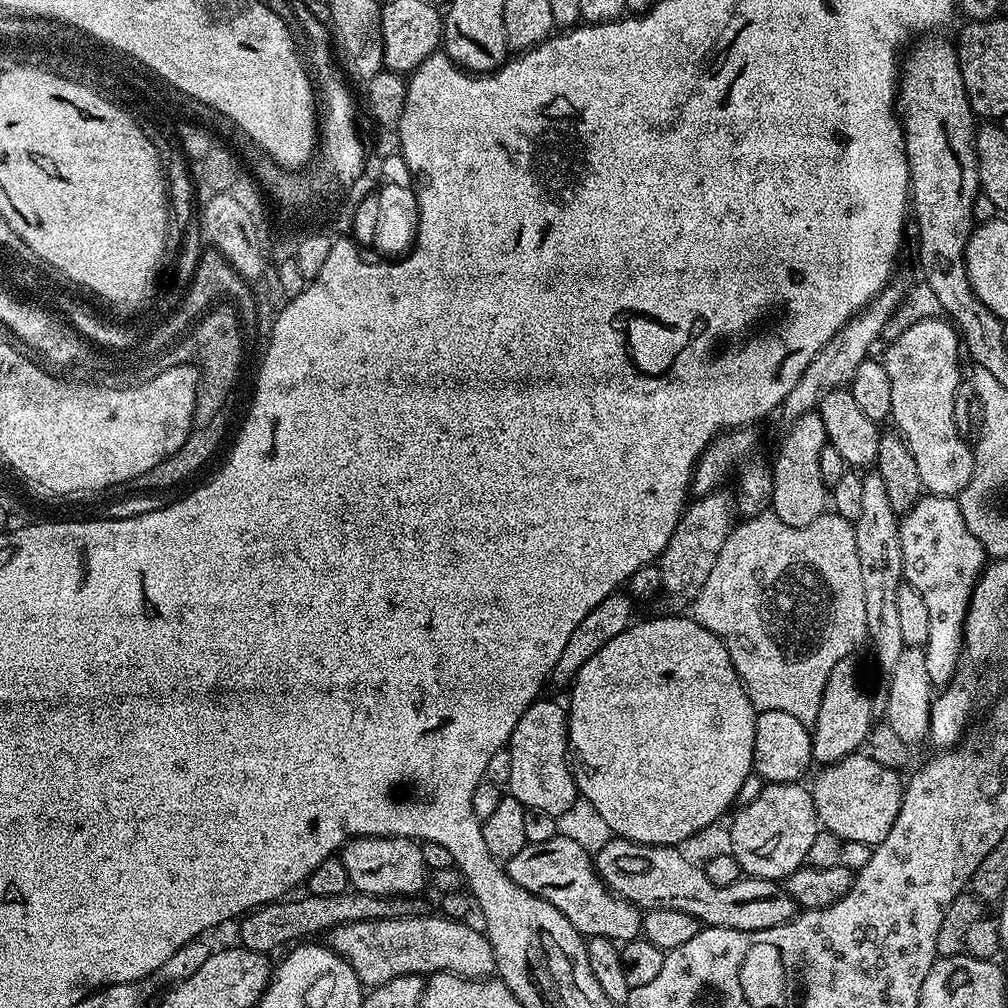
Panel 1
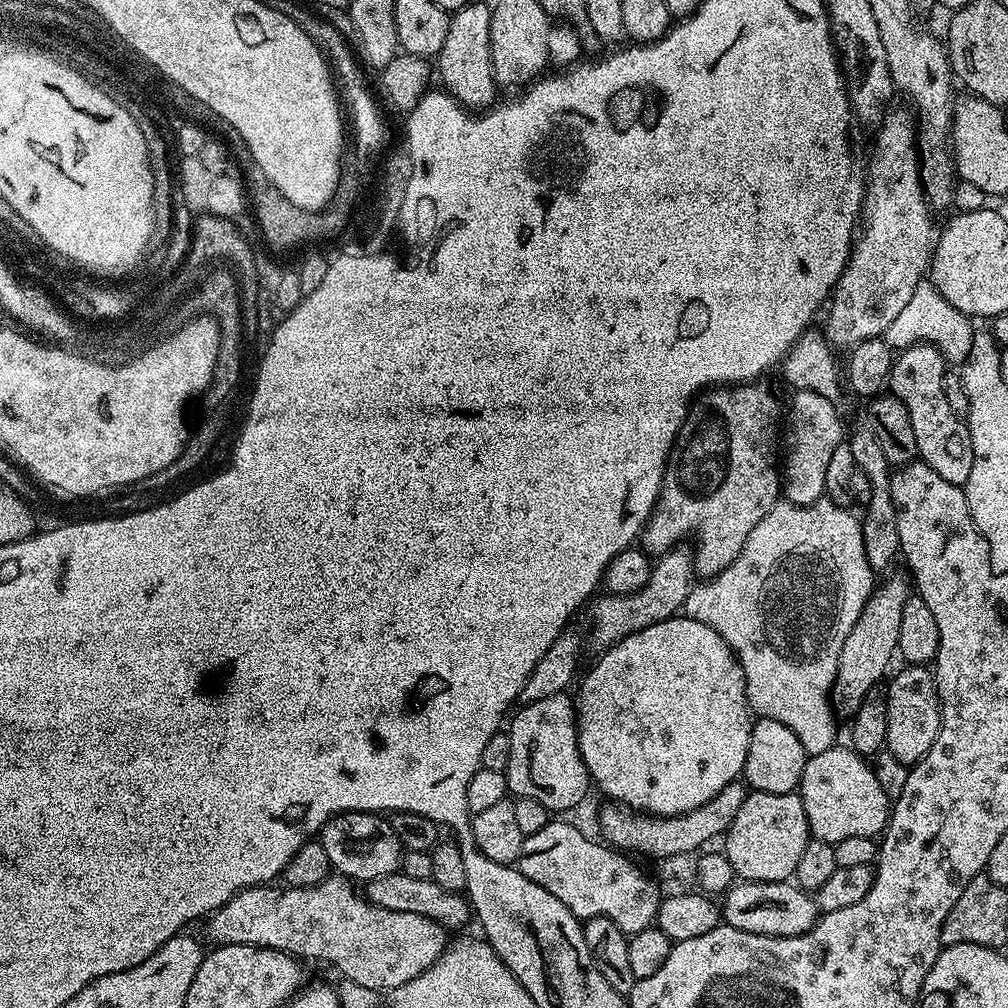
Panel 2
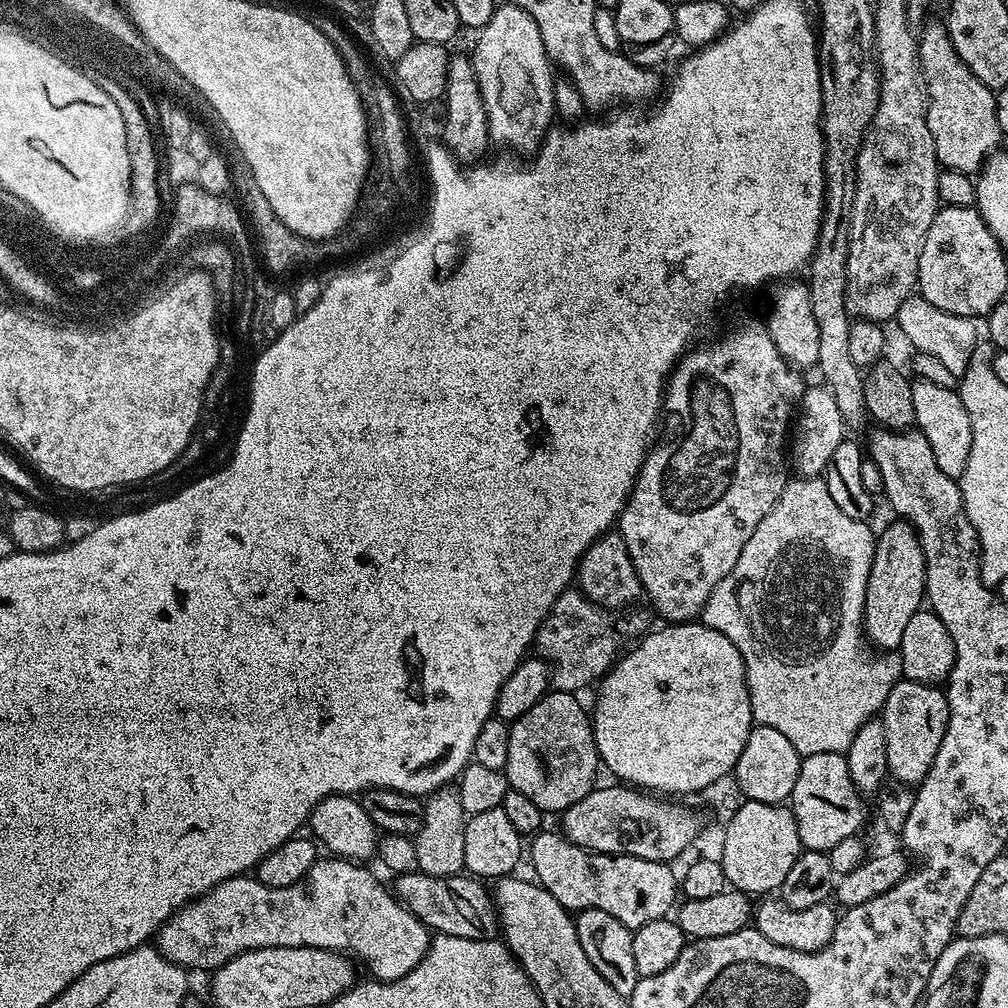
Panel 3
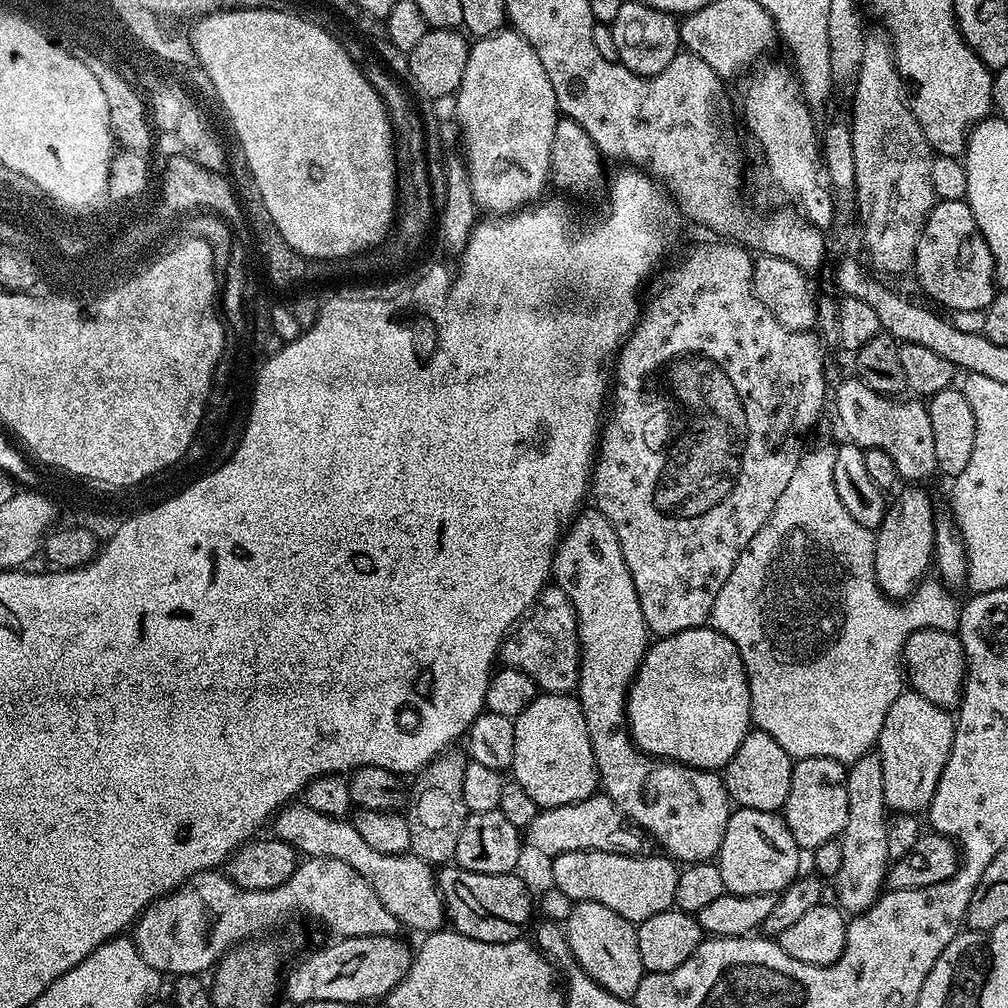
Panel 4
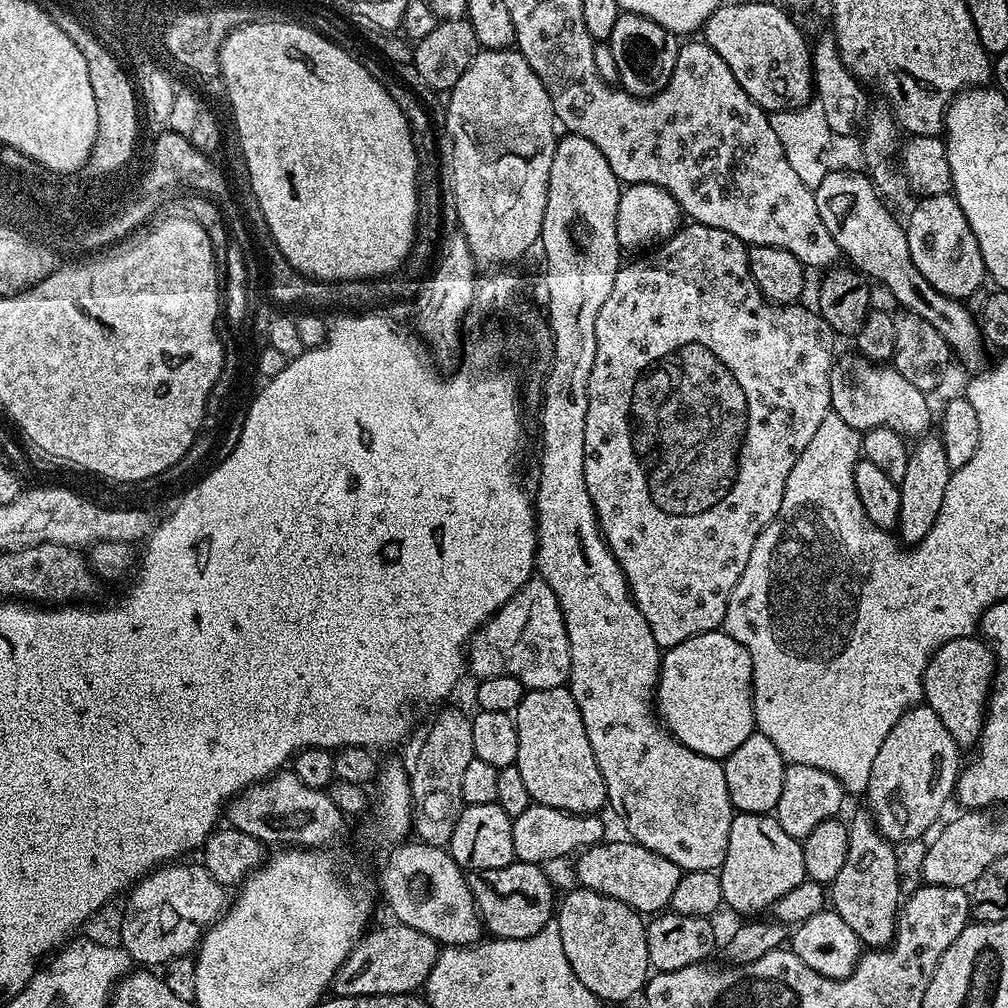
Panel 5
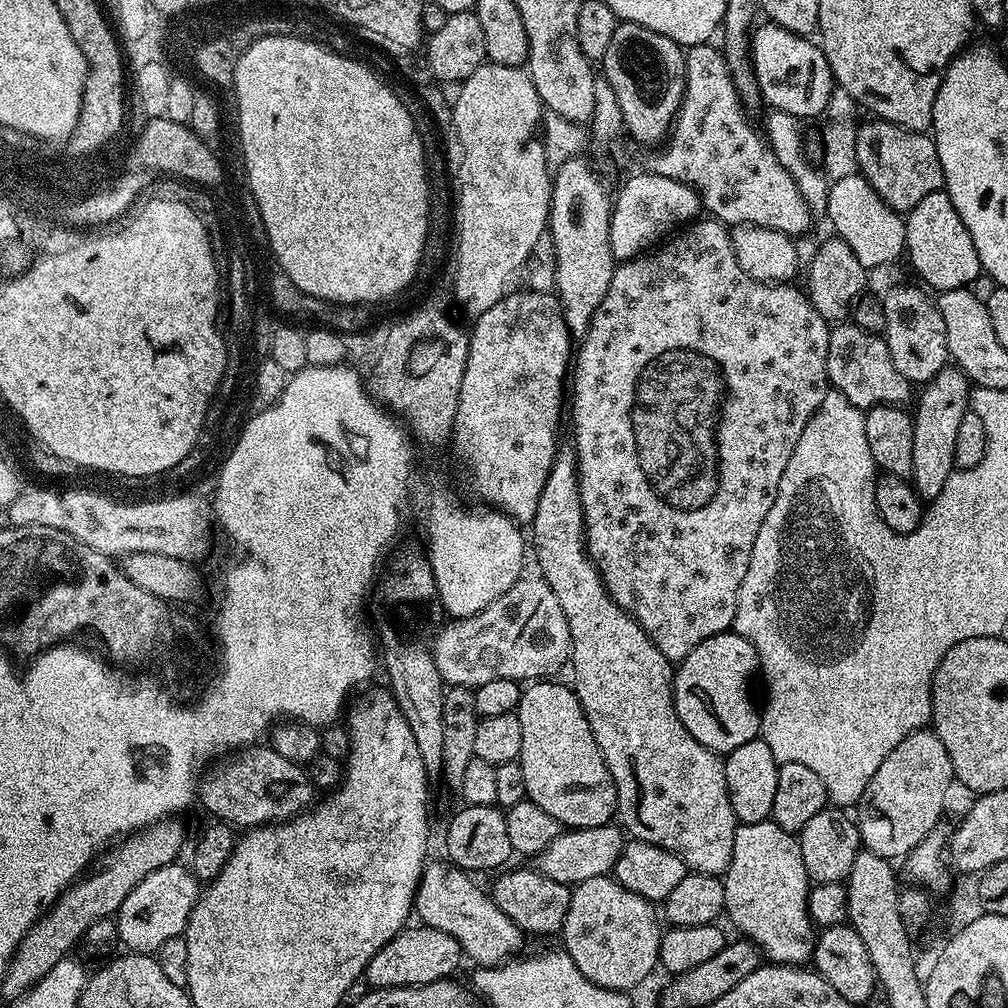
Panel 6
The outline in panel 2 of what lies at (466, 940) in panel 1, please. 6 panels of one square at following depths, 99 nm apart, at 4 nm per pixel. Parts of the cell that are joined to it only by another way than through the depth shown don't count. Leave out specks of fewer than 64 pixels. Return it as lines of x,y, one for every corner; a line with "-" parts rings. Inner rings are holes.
329,874
313,888
285,887
284,892
279,892
276,886
247,888
207,917
208,936
216,946
245,944
273,948
304,962
321,960
324,964
333,964
344,980
358,982
358,986
366,986
370,992
377,994
402,986
410,982
410,978
418,978
422,970
434,966
436,959
450,943
449,933
441,924
430,918
422,918
422,914
398,914
398,910
374,906
357,889
356,893
352,888
355,888
353,881
345,880
339,874

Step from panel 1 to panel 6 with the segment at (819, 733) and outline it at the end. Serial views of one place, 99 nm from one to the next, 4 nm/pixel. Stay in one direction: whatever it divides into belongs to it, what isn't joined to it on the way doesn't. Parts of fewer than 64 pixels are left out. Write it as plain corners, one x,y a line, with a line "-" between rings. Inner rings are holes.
945,366
942,371
923,385
924,392
915,401
916,412
912,416
914,426
914,466
910,483
921,501
931,502
942,494
946,478
950,478
956,468
954,462
954,441
958,435
958,425
970,408
970,381
959,368

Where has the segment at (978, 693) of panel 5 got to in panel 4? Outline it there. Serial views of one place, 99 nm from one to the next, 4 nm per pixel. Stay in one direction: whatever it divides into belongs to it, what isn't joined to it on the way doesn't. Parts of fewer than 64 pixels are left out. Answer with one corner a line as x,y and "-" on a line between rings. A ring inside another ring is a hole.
937,628
918,630
905,642
902,664
906,669
906,680
911,691
922,694
940,708
955,709
964,690
964,647
955,631
943,632

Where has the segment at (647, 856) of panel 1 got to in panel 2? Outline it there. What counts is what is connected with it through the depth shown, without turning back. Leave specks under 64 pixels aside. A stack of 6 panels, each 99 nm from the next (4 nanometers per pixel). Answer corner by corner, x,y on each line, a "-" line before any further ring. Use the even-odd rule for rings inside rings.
757,880
736,882
722,896
722,920
727,927
763,936
806,934
815,926
821,915
815,895
805,892
795,883
782,880
778,882
758,882

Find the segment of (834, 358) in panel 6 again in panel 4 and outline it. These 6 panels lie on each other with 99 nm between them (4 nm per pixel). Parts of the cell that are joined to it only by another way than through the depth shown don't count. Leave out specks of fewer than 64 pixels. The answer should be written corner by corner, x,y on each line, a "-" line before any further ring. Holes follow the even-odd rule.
853,378
853,380
844,380
836,388
836,416
840,419
840,428
845,432
847,439
851,443
857,444
860,448
881,448
886,450
890,454
890,458
894,462
896,467
897,477
903,478
904,476
908,479
908,482
920,482
918,480
922,479
923,476
928,476
931,472
935,473
937,471
936,467
936,455
934,454
934,430
930,426
930,414
928,413
927,403
921,402
919,399
916,400
900,400
904,398
893,398
891,395
878,392
876,389
866,386
866,382
859,378

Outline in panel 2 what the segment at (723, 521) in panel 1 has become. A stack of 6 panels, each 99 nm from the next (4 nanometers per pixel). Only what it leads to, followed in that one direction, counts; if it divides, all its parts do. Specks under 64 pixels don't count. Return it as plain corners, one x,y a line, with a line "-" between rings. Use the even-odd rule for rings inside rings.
677,546
659,557
652,567
651,578
641,590
634,590
625,596
597,595
591,601
594,643
600,644
601,649
611,648
622,638
638,630
644,630
646,626
657,625
658,622
668,620
669,617
677,615
683,609
683,604
694,586
696,576
693,553
683,548

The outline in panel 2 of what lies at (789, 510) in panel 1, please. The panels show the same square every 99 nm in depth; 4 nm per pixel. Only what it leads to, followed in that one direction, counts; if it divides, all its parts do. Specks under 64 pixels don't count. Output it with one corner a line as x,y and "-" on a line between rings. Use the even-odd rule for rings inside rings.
797,389
792,395
790,408
786,410
782,426
782,492
785,499
796,505
812,505
814,501
825,495
825,482
827,464
830,463
834,450
844,442
846,430
842,428
842,420
838,414
839,407
834,405
828,398
816,391

